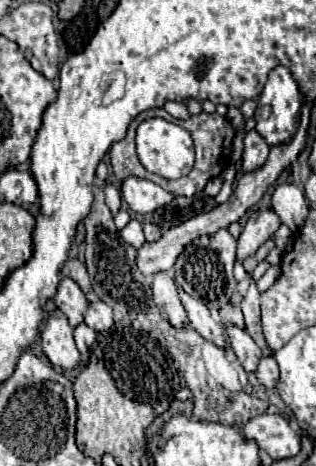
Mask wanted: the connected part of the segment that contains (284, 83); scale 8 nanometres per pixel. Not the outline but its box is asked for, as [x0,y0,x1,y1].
[256,66,300,146]

